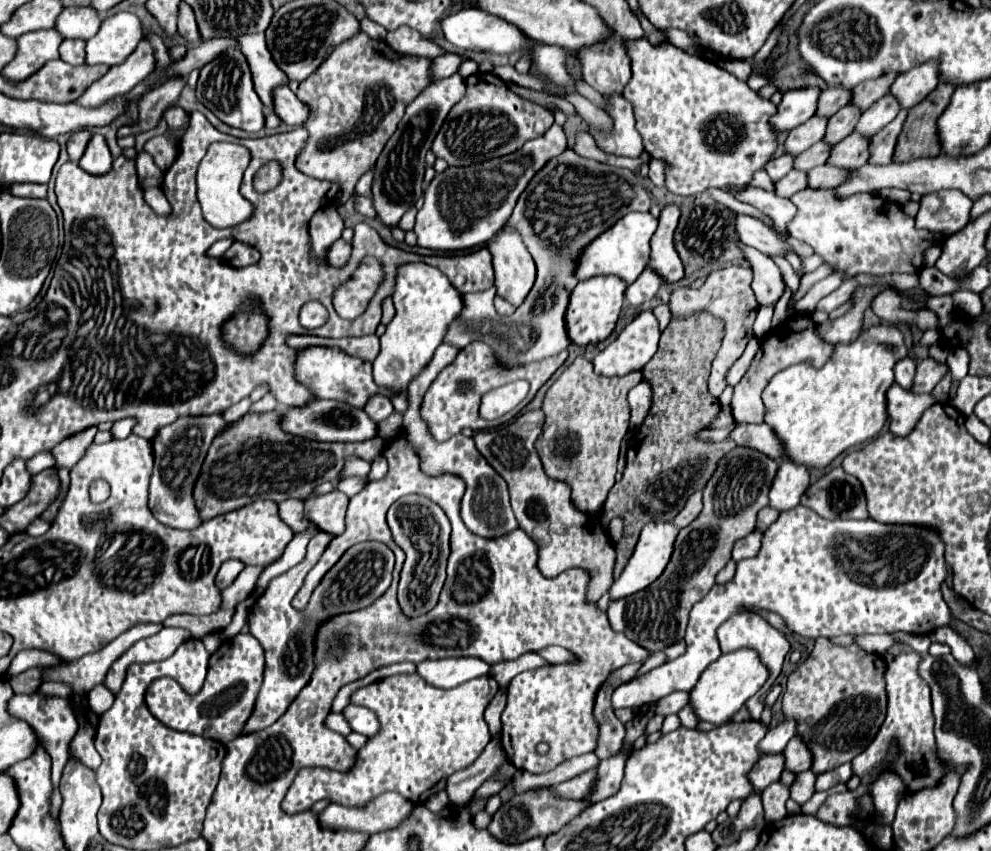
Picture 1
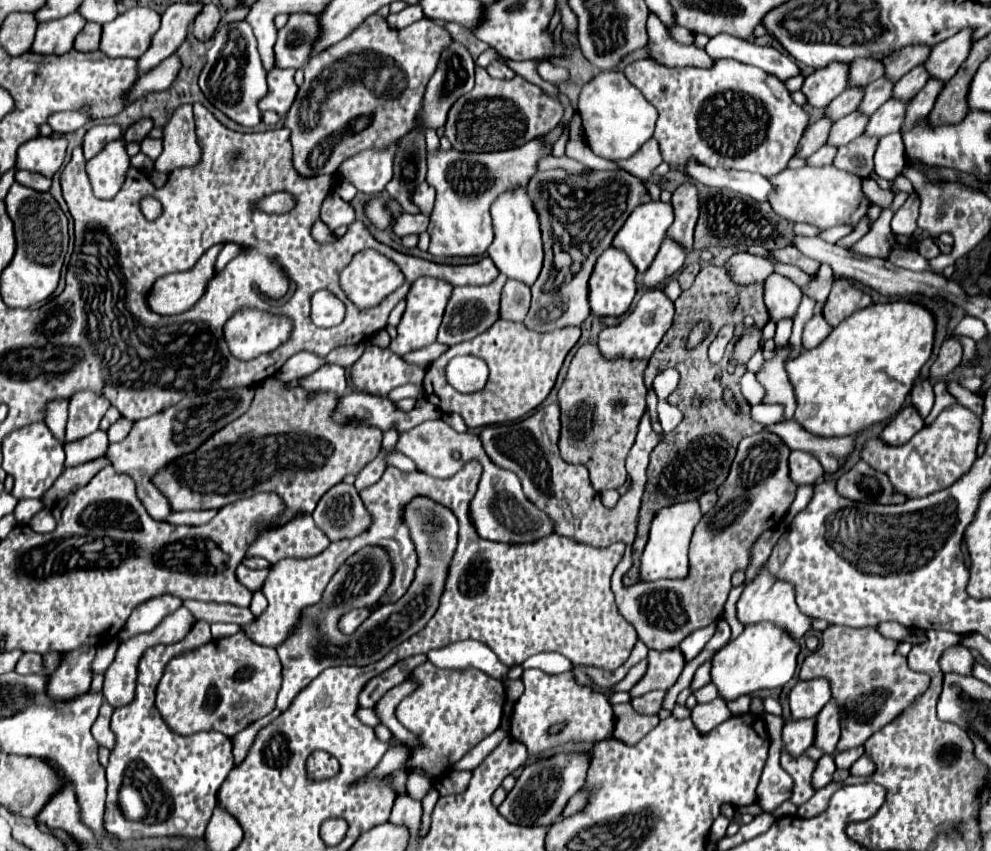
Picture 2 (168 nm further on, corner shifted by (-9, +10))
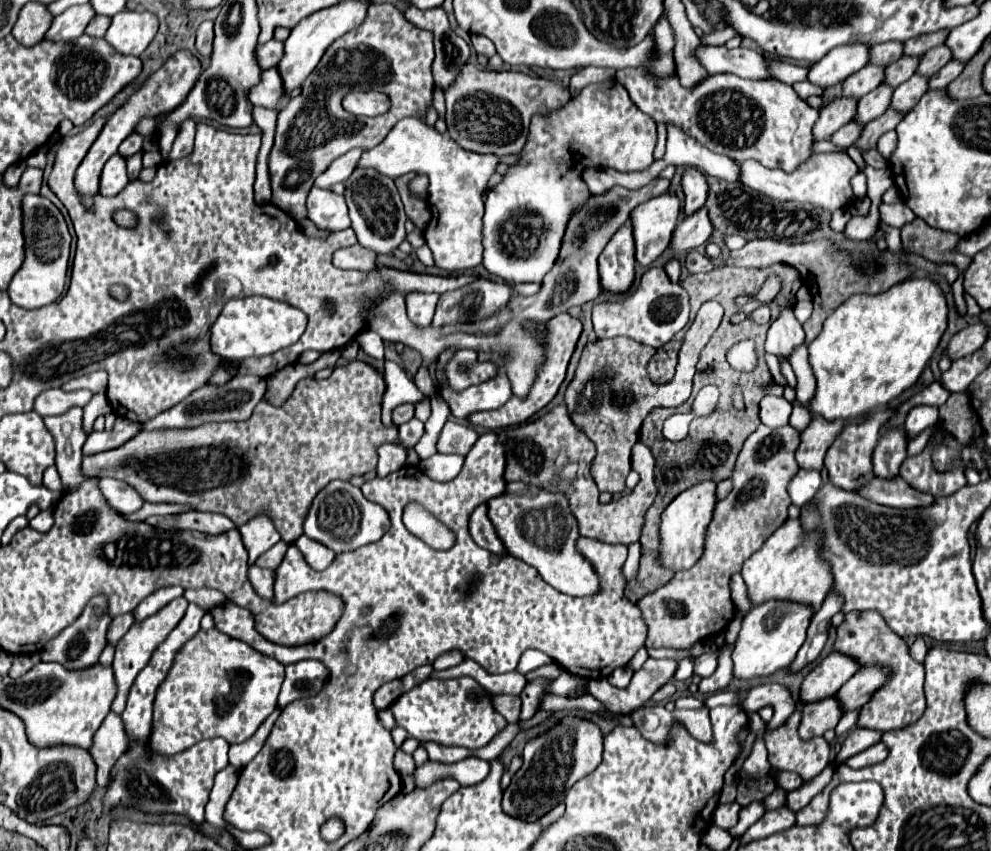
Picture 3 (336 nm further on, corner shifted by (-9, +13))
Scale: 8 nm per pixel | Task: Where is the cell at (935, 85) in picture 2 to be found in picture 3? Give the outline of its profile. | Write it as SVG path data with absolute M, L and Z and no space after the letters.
M951 61L947 63L945 67L939 69L939 73L935 73L931 79L929 79L929 89L945 89L961 71L963 71L965 63L957 63L957 61Z

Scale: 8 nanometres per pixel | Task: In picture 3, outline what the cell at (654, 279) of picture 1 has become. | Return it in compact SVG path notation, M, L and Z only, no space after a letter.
M705 207L699 209L697 213L693 213L691 217L685 217L673 231L673 239L669 249L673 253L681 253L681 251L691 251L701 247L711 235L711 221L707 217Z

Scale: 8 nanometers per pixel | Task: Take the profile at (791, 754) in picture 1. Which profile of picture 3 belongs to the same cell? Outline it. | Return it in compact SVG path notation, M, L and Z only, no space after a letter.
M863 667L859 673L855 673L837 693L835 699L839 701L843 713L859 709L863 703L867 703L875 691L875 687L881 687L887 681L889 671L883 667Z

